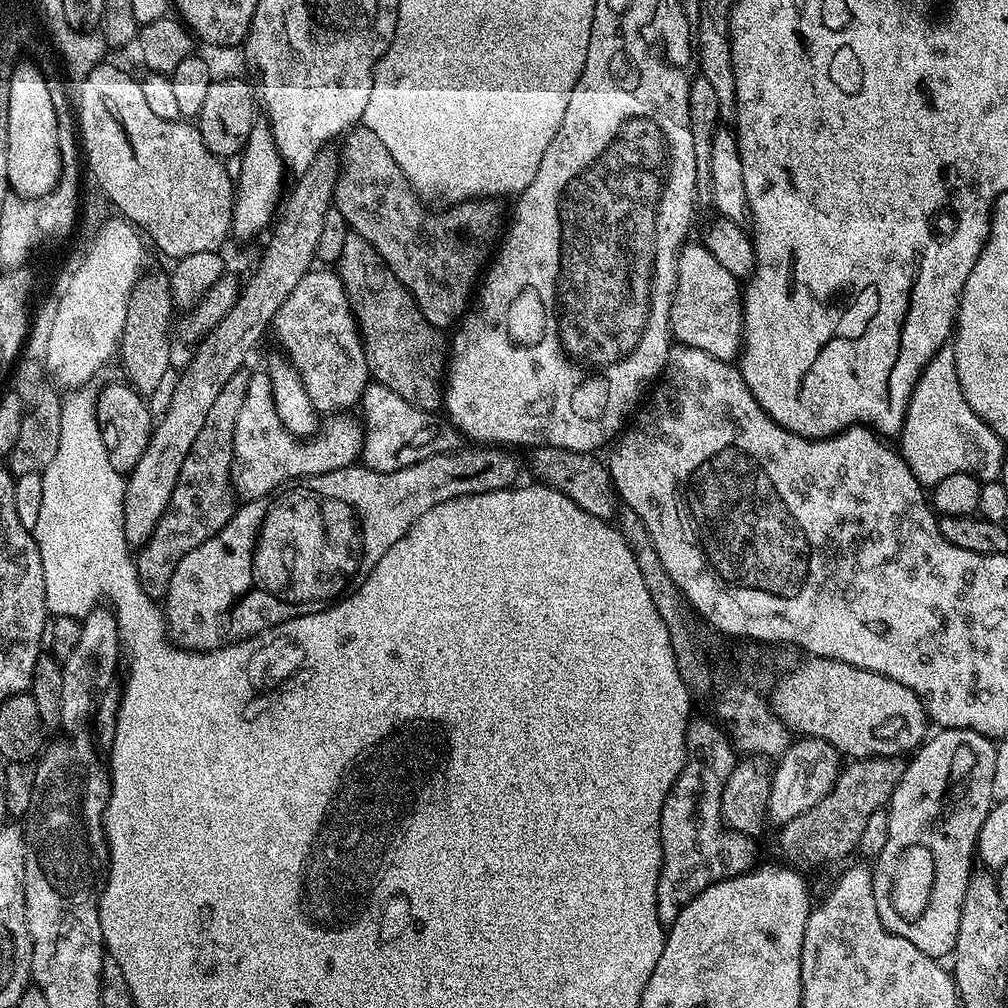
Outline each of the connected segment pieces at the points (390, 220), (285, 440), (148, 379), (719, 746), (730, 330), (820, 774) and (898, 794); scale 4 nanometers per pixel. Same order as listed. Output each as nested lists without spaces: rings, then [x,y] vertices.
[[[356,126],[343,137],[342,143],[344,143],[344,148],[342,147],[340,152],[340,177],[336,180],[336,189],[332,195],[334,207],[340,211],[342,218],[346,218],[351,231],[357,232],[362,238],[366,238],[366,242],[370,242],[370,246],[374,246],[374,250],[384,259],[386,266],[398,278],[398,282],[402,282],[405,290],[416,300],[416,305],[419,306],[420,312],[426,318],[426,322],[430,322],[435,328],[441,330],[451,329],[469,311],[470,303],[468,304],[468,299],[471,296],[473,299],[474,289],[477,287],[478,281],[481,279],[498,241],[501,239],[502,220],[500,224],[500,208],[496,205],[499,203],[492,198],[477,198],[475,200],[462,200],[459,204],[445,207],[443,209],[445,212],[427,212],[424,209],[427,208],[425,201],[421,200],[412,189],[411,182],[406,178],[406,174],[402,174],[398,162],[394,162],[390,150],[386,150],[386,146],[382,142],[378,142],[378,134],[374,134],[369,128]]]
[[[253,371],[248,377],[246,398],[242,410],[238,410],[238,422],[234,426],[232,487],[237,497],[256,502],[271,497],[276,489],[302,476],[317,476],[353,467],[362,456],[362,432],[357,421],[355,424],[346,415],[329,415],[314,438],[294,437],[279,421],[278,410],[274,410],[274,394],[270,390],[267,371]]]
[[[149,271],[141,276],[130,294],[124,333],[119,342],[118,358],[124,362],[127,383],[145,398],[151,398],[159,390],[172,364],[172,344],[168,341],[168,332],[170,336],[174,324],[174,305],[172,294],[168,291],[168,278],[167,271]]]
[[[696,718],[689,723],[688,761],[662,806],[662,870],[656,905],[665,926],[675,922],[684,905],[699,892],[719,880],[752,871],[757,863],[753,837],[729,830],[720,815],[720,795],[726,778],[736,769],[738,753],[719,723],[709,720]]]
[[[686,242],[676,259],[676,291],[670,306],[670,330],[676,344],[702,350],[719,360],[735,361],[744,343],[744,306],[738,278],[710,254],[702,242]]]
[[[817,736],[800,738],[789,743],[783,756],[779,757],[776,773],[770,776],[770,794],[768,795],[768,810],[766,820],[769,825],[782,826],[794,818],[798,818],[810,806],[817,804],[835,786],[836,779],[842,771],[841,753],[837,752],[829,740],[820,740]]]
[[[945,728],[929,735],[924,743],[916,749],[914,755],[905,763],[904,773],[894,790],[892,799],[887,805],[886,811],[890,818],[890,838],[886,838],[886,846],[882,846],[882,854],[874,857],[872,868],[872,881],[874,882],[874,906],[878,906],[878,918],[882,918],[882,924],[891,933],[914,942],[916,946],[927,956],[936,959],[949,957],[955,948],[958,928],[960,926],[960,912],[962,900],[964,900],[966,886],[973,873],[975,846],[978,834],[982,830],[982,822],[986,822],[986,814],[992,809],[992,787],[994,786],[994,762],[996,761],[996,744],[993,737],[984,736],[981,732],[975,732],[970,728]]]

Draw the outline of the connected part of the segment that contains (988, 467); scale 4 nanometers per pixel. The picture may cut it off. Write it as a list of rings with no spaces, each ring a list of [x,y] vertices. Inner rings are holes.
[[[950,346],[939,348],[930,358],[930,362],[922,370],[922,374],[916,380],[916,385],[912,391],[912,397],[908,403],[908,409],[906,410],[906,418],[904,419],[904,429],[898,434],[898,451],[903,456],[904,461],[910,466],[910,470],[914,474],[914,478],[921,486],[931,486],[942,482],[942,478],[946,478],[950,474],[970,474],[975,476],[977,480],[981,482],[985,481],[999,481],[1000,471],[1002,470],[1002,462],[1006,459],[1005,441],[998,438],[998,434],[994,434],[994,430],[990,430],[990,426],[986,426],[986,422],[982,422],[982,418],[978,418],[978,414],[974,414],[974,410],[970,410],[970,406],[966,402],[966,398],[962,394],[962,386],[958,382],[958,366],[954,366],[954,350]]]

